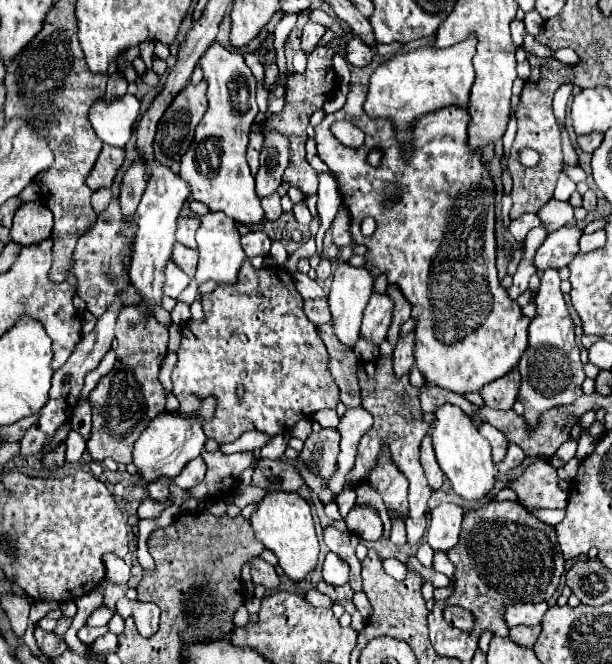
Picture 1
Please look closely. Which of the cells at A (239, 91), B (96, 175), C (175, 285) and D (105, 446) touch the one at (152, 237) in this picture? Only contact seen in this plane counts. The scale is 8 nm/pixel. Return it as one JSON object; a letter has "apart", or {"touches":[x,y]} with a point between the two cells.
{"A":{"touches":[187,182]},"B":"apart","C":{"touches":[163,277]},"D":{"touches":[146,308]}}

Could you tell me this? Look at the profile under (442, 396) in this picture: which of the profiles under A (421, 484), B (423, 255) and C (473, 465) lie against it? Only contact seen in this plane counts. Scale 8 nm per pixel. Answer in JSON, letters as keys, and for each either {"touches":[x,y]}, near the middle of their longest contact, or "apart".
{"A":{"touches":[419,403]},"B":{"touches":[446,389]},"C":{"touches":[455,405]}}

